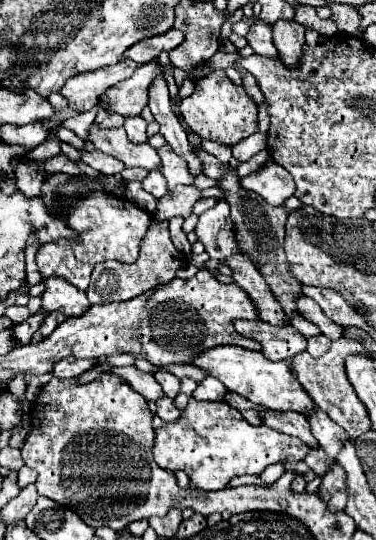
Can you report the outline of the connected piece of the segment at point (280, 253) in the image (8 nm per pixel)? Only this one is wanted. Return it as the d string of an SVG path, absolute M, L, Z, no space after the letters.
M198 149L196 155L204 165L204 175L214 177L214 179L218 179L218 175L222 175L220 187L226 191L226 201L232 207L232 221L236 227L238 243L242 245L242 251L248 257L254 257L254 261L258 263L258 267L262 271L262 277L266 279L266 283L270 285L270 289L278 297L278 303L282 305L282 309L286 311L286 315L290 319L292 313L296 313L296 301L294 299L300 297L302 291L300 291L300 283L294 279L294 275L288 269L286 253L284 253L284 223L286 223L288 211L284 207L266 205L266 201L262 201L260 195L256 195L254 191L242 189L238 175L234 171L230 171L228 165L220 163L216 157L212 157L210 153Z

